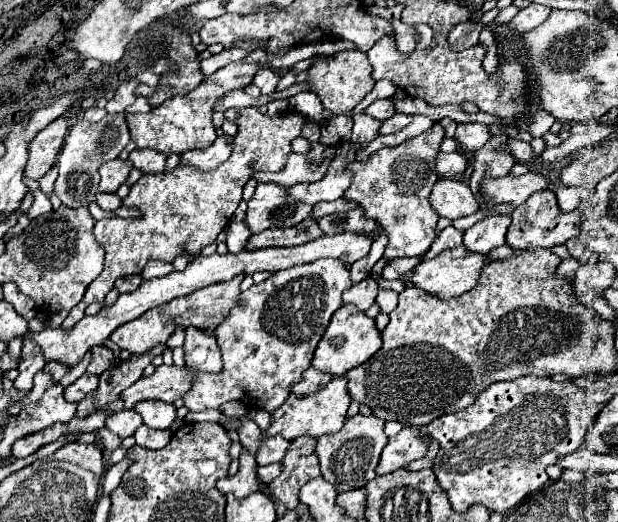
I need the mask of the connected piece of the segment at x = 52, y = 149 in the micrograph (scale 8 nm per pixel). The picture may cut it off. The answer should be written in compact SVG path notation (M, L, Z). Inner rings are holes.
M60 116L34 136L34 140L28 144L28 162L24 168L26 178L40 180L54 166L56 156L68 134L68 126L68 118Z

